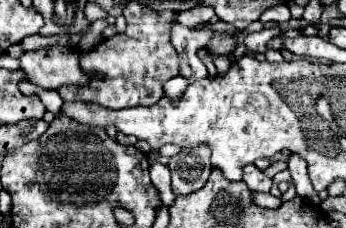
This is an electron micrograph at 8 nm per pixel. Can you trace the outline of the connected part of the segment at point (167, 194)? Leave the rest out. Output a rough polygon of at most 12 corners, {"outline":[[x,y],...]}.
{"outline":[[160,162],[150,166],[150,178],[160,190],[164,206],[176,194],[170,188],[170,170]]}

